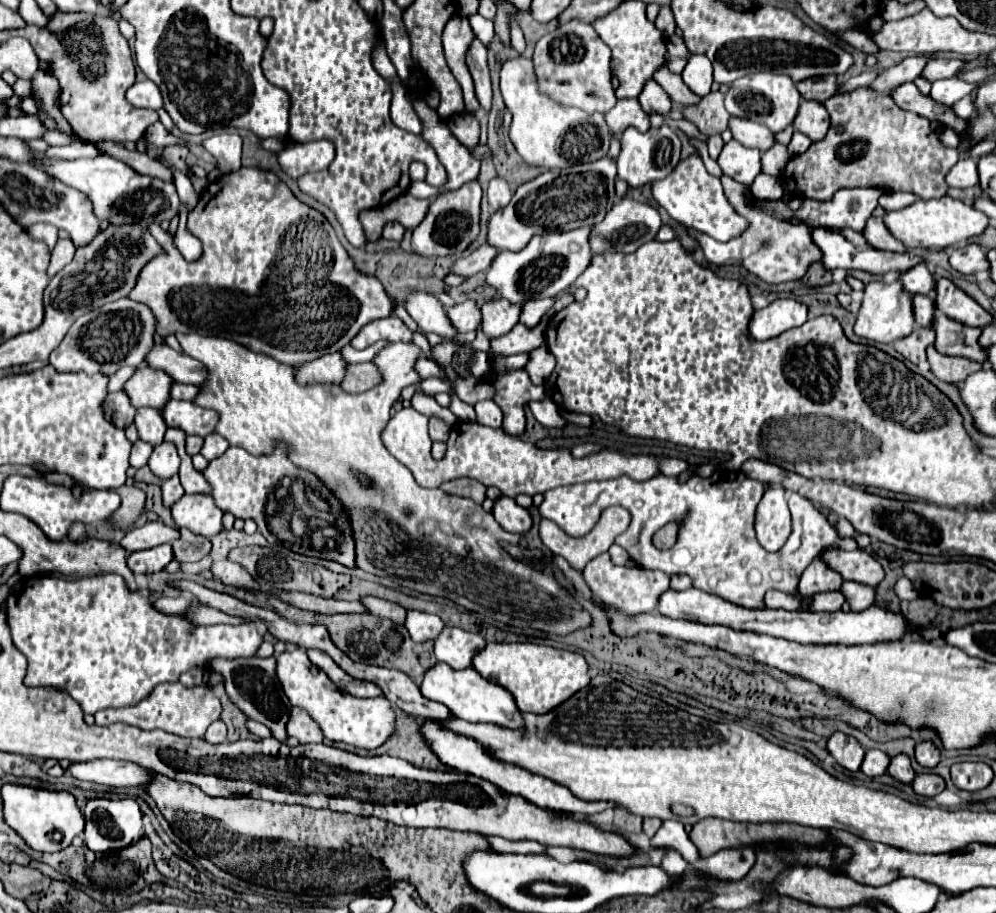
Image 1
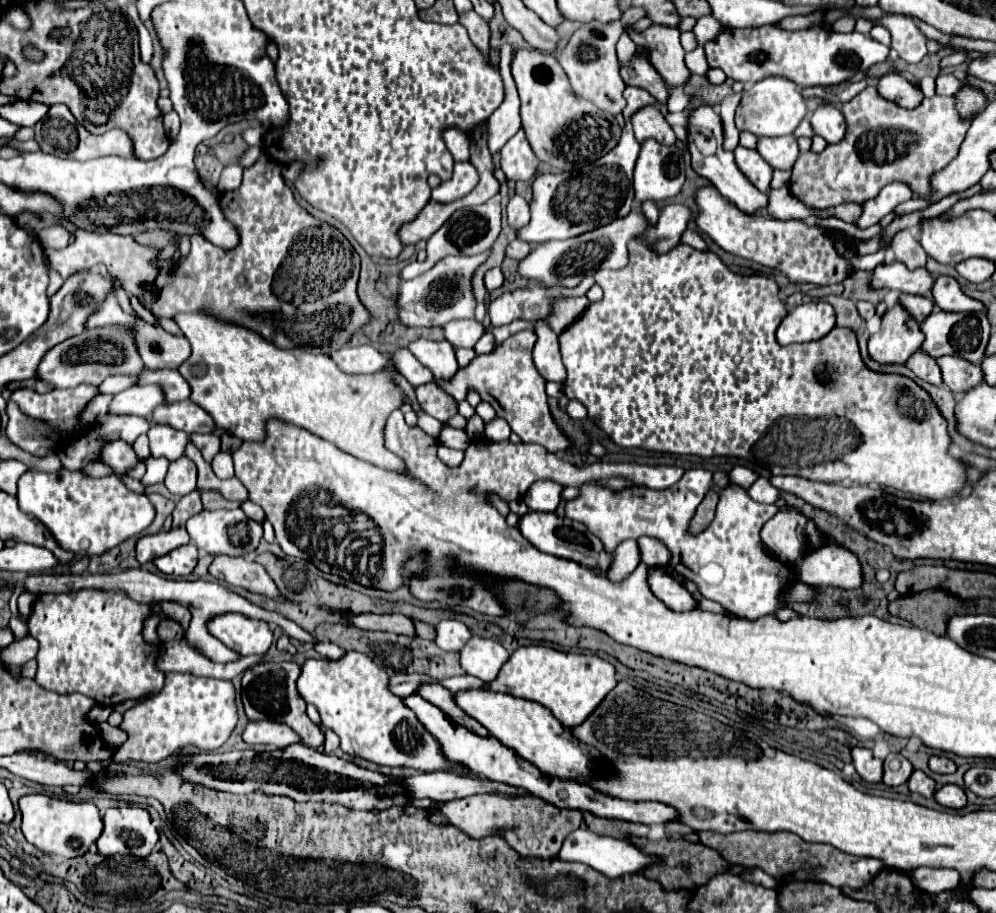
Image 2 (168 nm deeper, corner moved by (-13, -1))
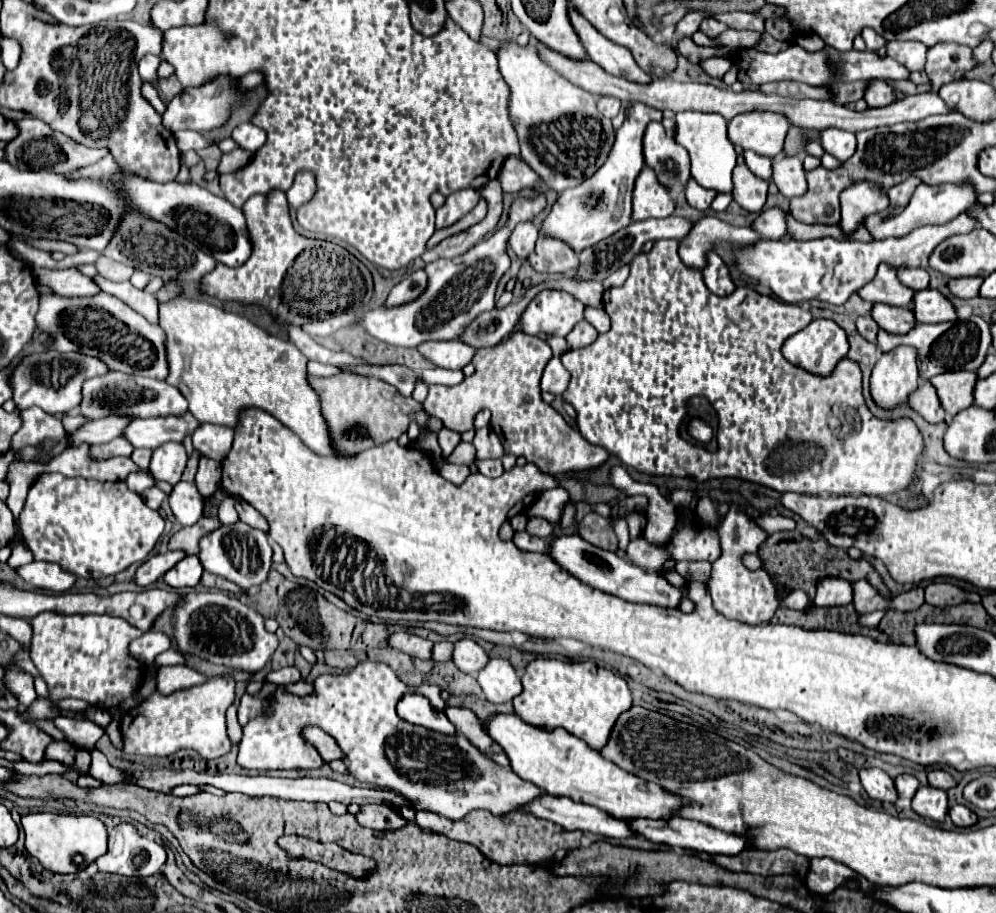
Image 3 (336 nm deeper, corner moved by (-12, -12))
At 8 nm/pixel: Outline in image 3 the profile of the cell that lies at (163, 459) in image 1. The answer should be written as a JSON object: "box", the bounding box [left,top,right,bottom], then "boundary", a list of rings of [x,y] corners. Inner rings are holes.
{"box":[169,482,203,526],"boundary":[[[177,482],[169,494],[169,506],[181,526],[195,524],[203,514],[203,496],[193,482]]]}

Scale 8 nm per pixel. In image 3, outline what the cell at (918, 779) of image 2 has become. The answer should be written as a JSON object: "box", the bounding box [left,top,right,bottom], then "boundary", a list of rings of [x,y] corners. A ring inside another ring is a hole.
{"box":[911,786,949,822],"boundary":[[[923,786],[915,792],[913,802],[911,802],[913,810],[919,816],[943,822],[943,818],[947,816],[949,804],[947,804],[947,792],[939,790],[939,788],[931,788],[931,786]]]}

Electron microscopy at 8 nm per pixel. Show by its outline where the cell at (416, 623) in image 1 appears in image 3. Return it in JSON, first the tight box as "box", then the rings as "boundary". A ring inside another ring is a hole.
{"box":[453,638,487,674],"boundary":[[[463,638],[459,642],[455,642],[453,646],[453,664],[465,672],[465,674],[475,674],[477,670],[481,670],[487,662],[487,654],[483,652],[483,648],[479,644],[475,644],[469,638]]]}

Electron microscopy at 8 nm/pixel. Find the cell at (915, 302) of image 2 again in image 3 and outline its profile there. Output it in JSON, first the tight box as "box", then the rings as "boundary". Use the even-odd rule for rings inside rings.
{"box":[871,304,917,334],"boundary":[[[875,304],[871,316],[883,330],[891,334],[907,334],[917,324],[911,308],[899,308],[889,304]]]}

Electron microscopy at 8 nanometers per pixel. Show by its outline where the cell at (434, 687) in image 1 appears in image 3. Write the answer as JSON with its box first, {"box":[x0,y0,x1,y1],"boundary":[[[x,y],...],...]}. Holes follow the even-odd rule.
{"box":[483,714,685,818],"boundary":[[[491,714],[483,722],[487,734],[505,750],[513,772],[555,796],[567,796],[575,802],[591,804],[615,818],[669,818],[685,800],[673,798],[663,788],[635,778],[613,762],[605,760],[597,750],[589,748],[583,740],[571,736],[563,728],[545,730],[517,718],[515,714]]]}

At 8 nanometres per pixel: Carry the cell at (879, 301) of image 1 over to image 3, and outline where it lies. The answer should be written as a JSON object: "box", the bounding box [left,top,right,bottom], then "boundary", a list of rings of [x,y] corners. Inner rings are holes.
{"box":[871,346,917,408],"boundary":[[[897,346],[895,350],[881,354],[871,374],[871,394],[879,406],[893,408],[895,404],[905,402],[917,386],[917,350]]]}

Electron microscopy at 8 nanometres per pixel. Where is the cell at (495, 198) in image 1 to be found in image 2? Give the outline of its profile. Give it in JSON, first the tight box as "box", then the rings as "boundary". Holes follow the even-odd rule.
{"box":[508,195,530,231],"boundary":[[[514,195],[508,201],[508,225],[518,231],[518,227],[528,225],[528,221],[530,221],[530,205],[520,195]]]}

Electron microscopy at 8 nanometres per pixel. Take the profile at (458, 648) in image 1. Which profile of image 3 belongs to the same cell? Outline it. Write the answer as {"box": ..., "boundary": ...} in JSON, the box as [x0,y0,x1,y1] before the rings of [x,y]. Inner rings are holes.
{"box":[477,658,523,704],"boundary":[[[489,658],[489,662],[479,670],[477,682],[485,692],[485,698],[495,704],[509,702],[523,690],[513,666],[503,658]]]}

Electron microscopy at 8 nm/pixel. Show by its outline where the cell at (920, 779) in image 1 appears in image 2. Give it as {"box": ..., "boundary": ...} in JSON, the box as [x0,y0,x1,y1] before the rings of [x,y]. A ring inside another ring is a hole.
{"box":[936,785,966,809],"boundary":[[[944,785],[942,789],[936,791],[936,801],[944,807],[950,807],[950,809],[962,809],[966,807],[966,793],[958,787],[958,785]]]}

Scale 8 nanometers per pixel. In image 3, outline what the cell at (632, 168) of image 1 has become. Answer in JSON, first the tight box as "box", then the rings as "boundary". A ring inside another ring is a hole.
{"box":[632,166,675,220],"boundary":[[[645,166],[637,180],[632,195],[632,220],[647,220],[647,218],[667,218],[675,212],[675,200],[671,198],[671,190],[665,188],[655,172]]]}

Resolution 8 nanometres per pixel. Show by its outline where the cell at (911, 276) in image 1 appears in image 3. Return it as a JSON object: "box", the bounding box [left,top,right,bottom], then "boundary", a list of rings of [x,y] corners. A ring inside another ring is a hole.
{"box":[857,264,915,308],"boundary":[[[881,264],[877,268],[877,274],[873,278],[873,282],[869,282],[867,286],[863,286],[859,292],[857,292],[863,300],[867,302],[881,302],[881,304],[891,304],[891,306],[903,306],[903,308],[911,308],[913,304],[913,296],[915,296],[915,290],[903,286],[899,280],[897,280],[897,274],[891,266],[887,264]]]}

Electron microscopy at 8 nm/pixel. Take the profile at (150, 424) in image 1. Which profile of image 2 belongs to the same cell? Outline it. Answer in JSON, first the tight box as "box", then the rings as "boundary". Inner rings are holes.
{"box":[148,425,188,461],"boundary":[[[152,425],[148,431],[148,437],[150,437],[152,457],[166,457],[168,461],[180,459],[188,443],[188,435],[184,431],[178,431],[166,425]]]}

